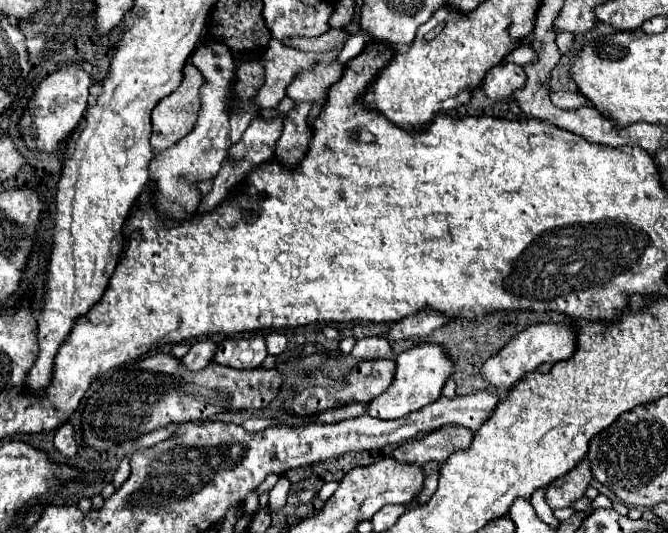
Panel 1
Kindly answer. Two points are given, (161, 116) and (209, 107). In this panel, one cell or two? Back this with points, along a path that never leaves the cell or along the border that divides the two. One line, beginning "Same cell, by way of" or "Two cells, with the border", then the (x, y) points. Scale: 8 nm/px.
Two cells, with the border (155, 152), (173, 147), (194, 128), (200, 108), (200, 89), (203, 85), (203, 77), (198, 68), (192, 65), (190, 61)

